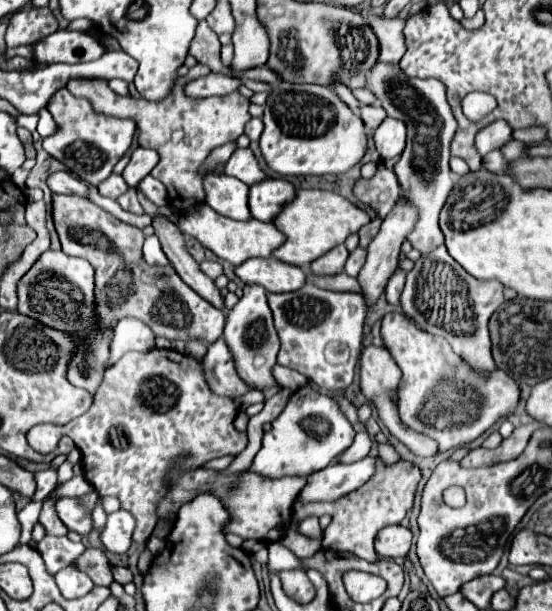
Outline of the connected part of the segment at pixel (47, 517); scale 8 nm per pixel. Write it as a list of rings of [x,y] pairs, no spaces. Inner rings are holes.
[[[45,500],[43,504],[43,510],[41,510],[41,516],[39,516],[39,522],[43,524],[43,528],[47,530],[47,534],[51,536],[67,536],[67,528],[65,524],[57,518],[57,512],[53,510],[53,502],[55,500]]]

